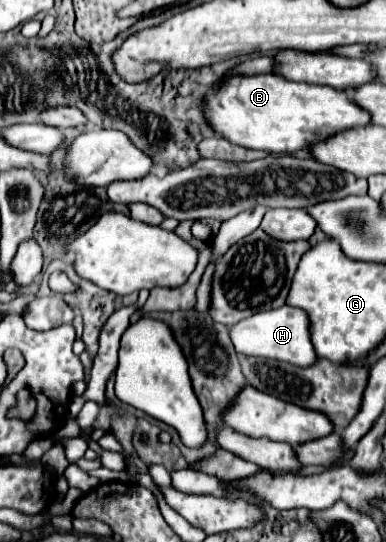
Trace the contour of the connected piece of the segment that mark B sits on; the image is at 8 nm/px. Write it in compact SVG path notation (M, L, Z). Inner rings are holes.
M280 75L230 77L214 95L206 97L204 117L214 131L248 149L294 153L322 143L346 129L370 125L370 113L356 105L346 91L326 85L294 83Z

